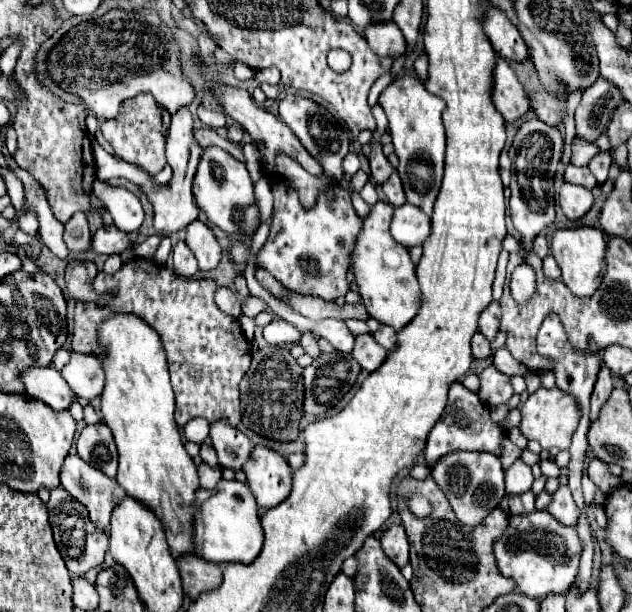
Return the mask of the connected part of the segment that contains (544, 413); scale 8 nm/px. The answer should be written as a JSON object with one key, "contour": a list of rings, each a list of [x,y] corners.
{"contour":[[[539,388],[535,394],[529,396],[529,400],[525,404],[521,404],[521,432],[525,434],[527,440],[537,440],[545,450],[567,450],[571,446],[571,436],[577,430],[579,418],[581,418],[581,408],[577,404],[577,400],[557,388],[545,390]]]}

